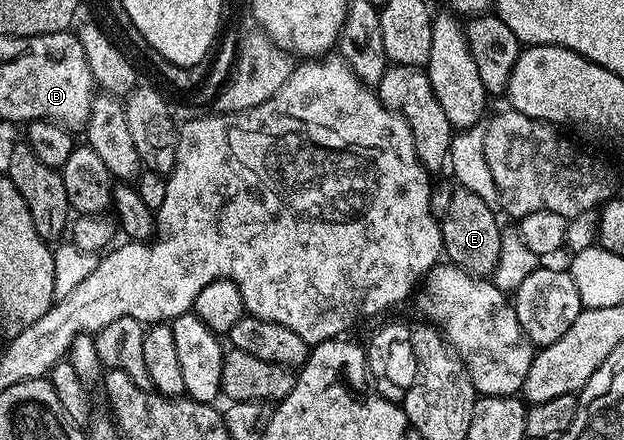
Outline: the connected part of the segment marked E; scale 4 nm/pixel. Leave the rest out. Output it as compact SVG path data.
M456 186L451 195L450 206L441 222L441 241L444 256L470 276L490 276L500 259L502 227L499 227L496 210L472 194L467 188Z

